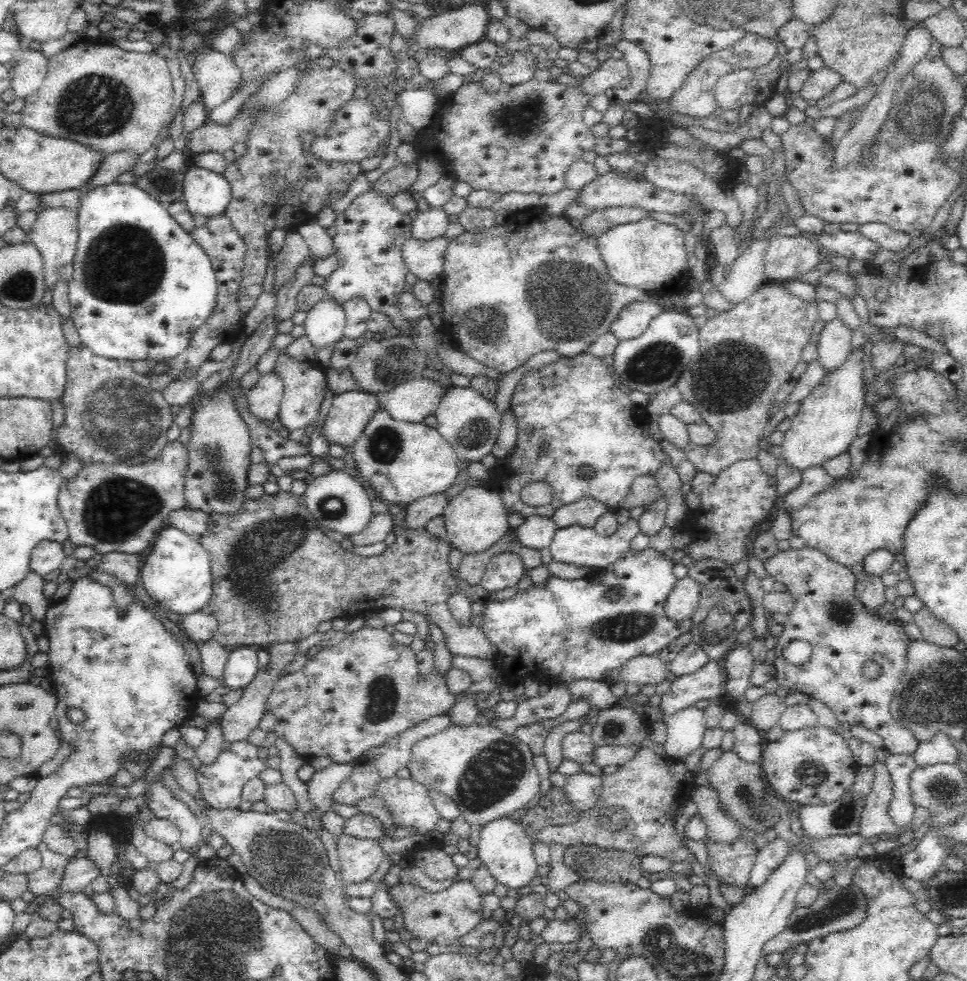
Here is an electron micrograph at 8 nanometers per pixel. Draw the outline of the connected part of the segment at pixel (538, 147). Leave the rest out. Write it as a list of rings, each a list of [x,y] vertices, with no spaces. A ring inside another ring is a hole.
[[[612,57],[599,64],[598,70],[582,80],[580,88],[563,84],[530,80],[525,84],[511,87],[508,92],[486,92],[481,80],[467,78],[463,86],[451,92],[437,113],[431,126],[421,129],[412,142],[421,156],[437,157],[444,171],[453,173],[457,180],[467,182],[472,188],[490,190],[494,193],[523,192],[536,194],[556,194],[564,188],[564,178],[569,166],[581,159],[584,151],[594,151],[598,155],[623,153],[630,148],[626,137],[612,139],[592,135],[582,116],[589,105],[592,95],[603,94],[608,89],[619,87],[619,84],[630,78],[629,65],[623,59]]]

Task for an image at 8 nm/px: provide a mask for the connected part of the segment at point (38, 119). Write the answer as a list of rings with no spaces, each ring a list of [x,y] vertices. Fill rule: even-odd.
[[[88,40],[76,42],[48,58],[46,73],[46,77],[43,80],[43,84],[40,85],[40,88],[37,88],[34,94],[25,98],[25,105],[20,112],[22,124],[26,128],[30,128],[44,135],[68,138],[76,142],[84,143],[84,145],[88,145],[92,149],[100,150],[106,155],[128,149],[132,149],[134,153],[138,153],[138,156],[146,152],[155,143],[158,134],[160,134],[160,130],[162,130],[162,126],[168,120],[170,110],[172,110],[172,96],[174,96],[172,76],[170,75],[170,70],[167,68],[166,59],[159,57],[155,51],[146,53],[126,51],[110,42]]]

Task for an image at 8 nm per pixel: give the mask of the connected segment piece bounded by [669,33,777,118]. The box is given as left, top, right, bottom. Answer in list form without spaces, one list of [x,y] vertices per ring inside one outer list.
[[[746,33],[740,42],[735,42],[732,46],[724,50],[712,53],[706,60],[702,60],[683,86],[669,98],[669,110],[671,113],[685,114],[692,118],[708,118],[716,108],[718,108],[714,98],[714,86],[720,76],[728,74],[730,71],[755,69],[764,66],[776,56],[777,48],[767,38],[758,34]]]

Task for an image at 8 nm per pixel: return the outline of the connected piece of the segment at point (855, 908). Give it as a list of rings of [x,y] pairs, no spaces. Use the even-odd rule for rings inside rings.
[[[812,871],[807,872],[806,883],[818,889],[817,900],[814,900],[814,904],[806,908],[796,907],[794,912],[790,914],[784,931],[764,944],[764,950],[761,950],[762,955],[771,954],[772,952],[784,952],[797,945],[808,944],[812,940],[821,939],[821,937],[826,937],[828,934],[833,934],[834,932],[851,930],[858,927],[867,918],[869,898],[854,883],[850,883],[844,887],[834,885],[832,888],[826,888],[824,883],[812,874]]]

